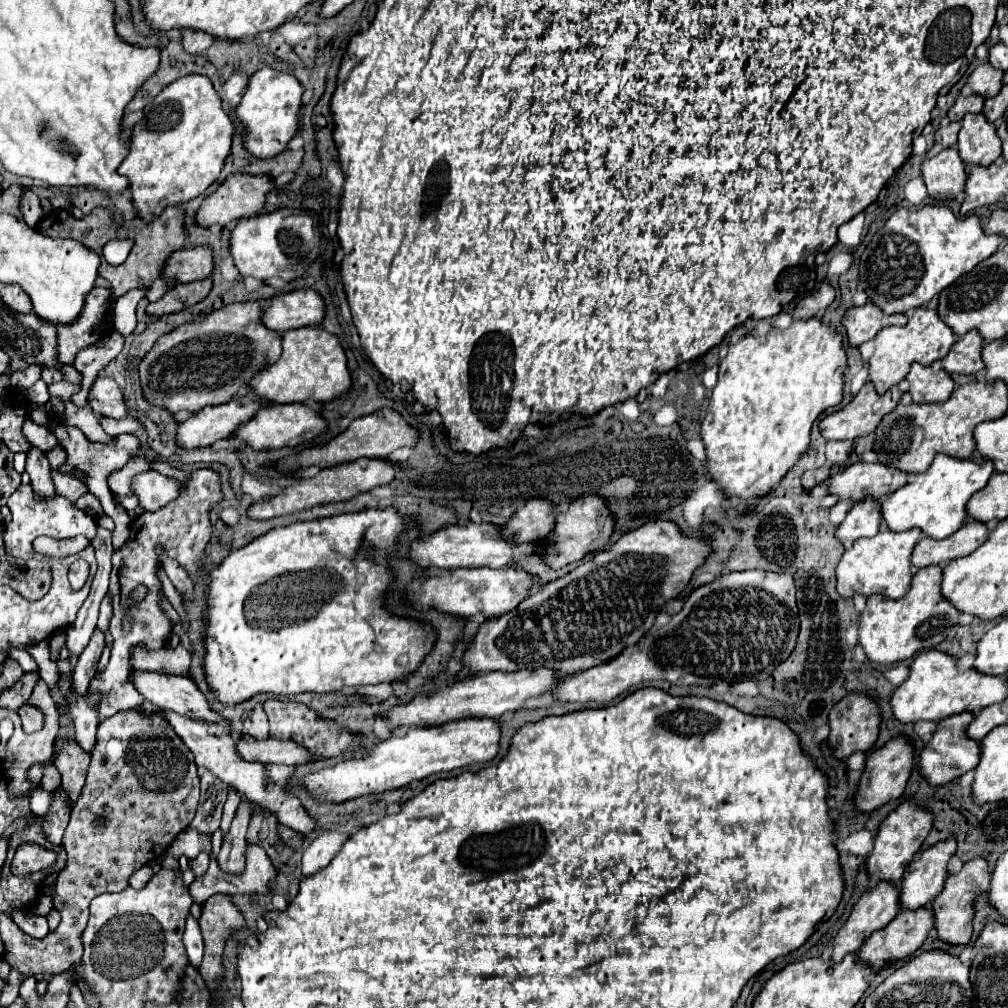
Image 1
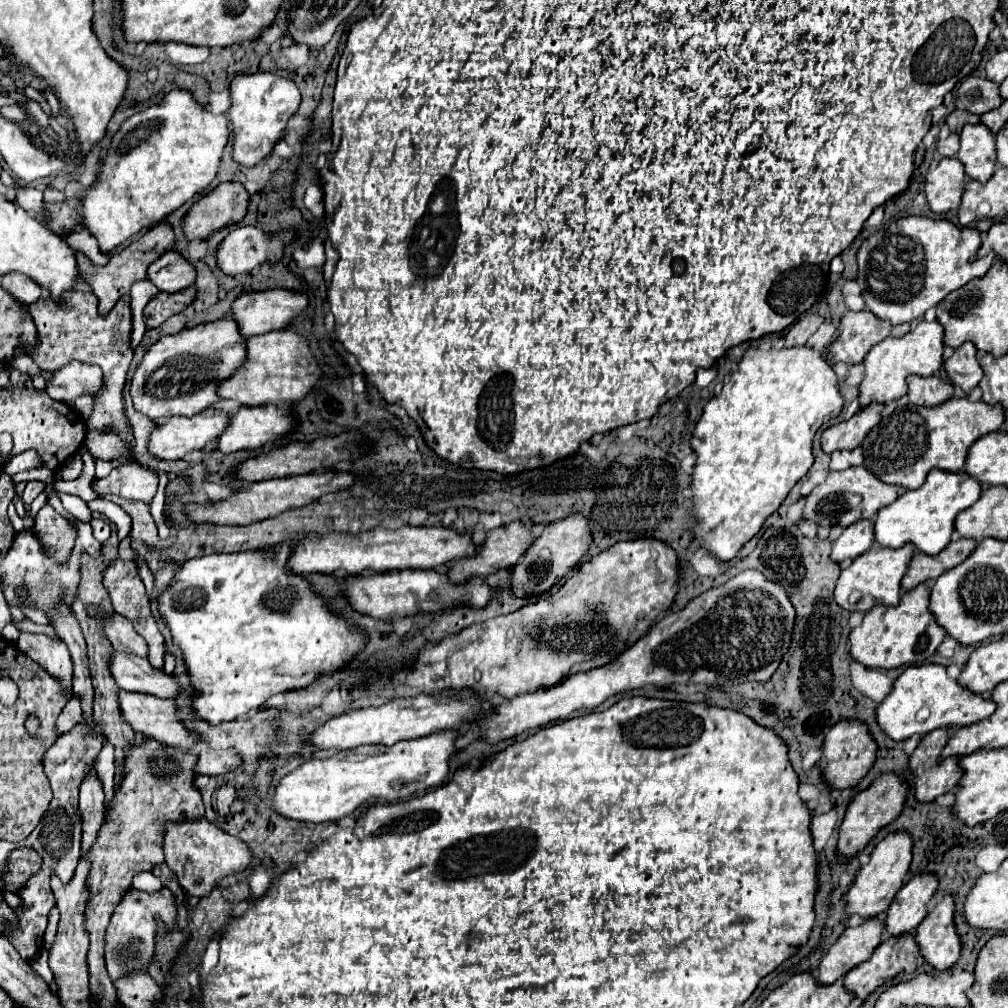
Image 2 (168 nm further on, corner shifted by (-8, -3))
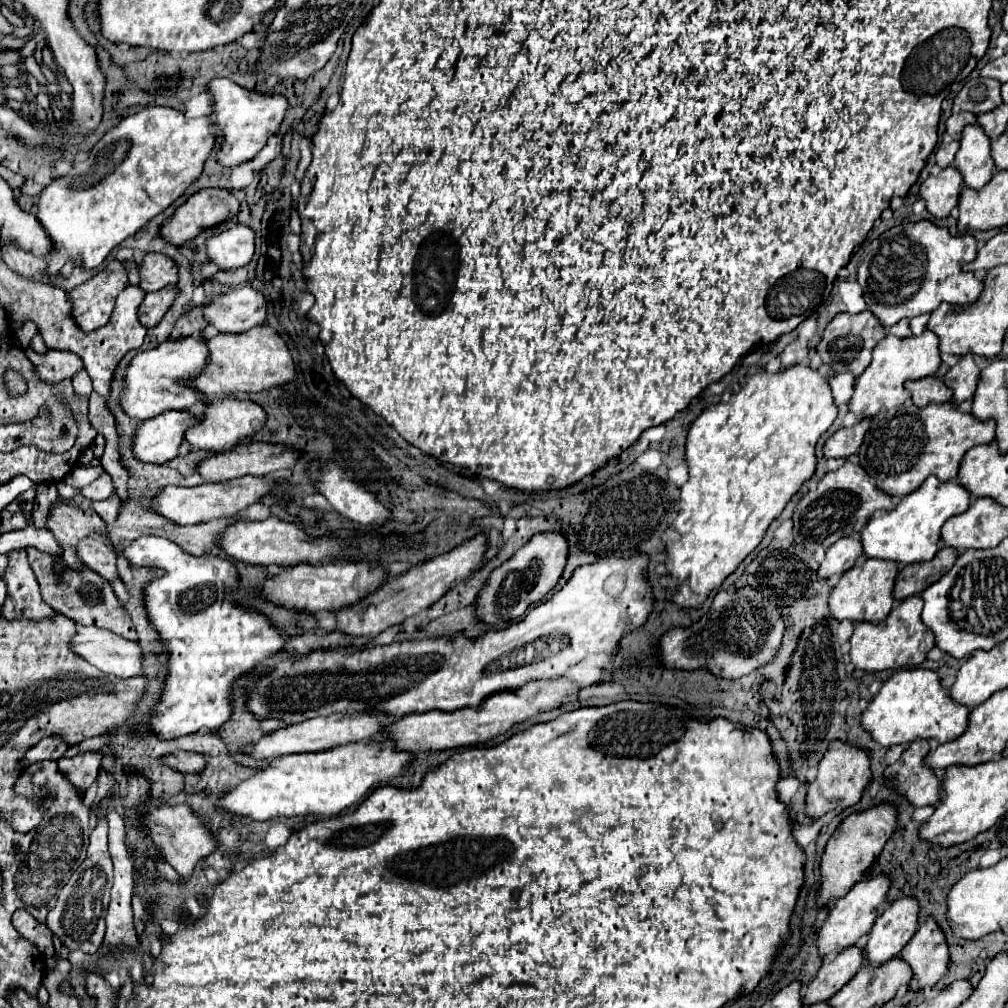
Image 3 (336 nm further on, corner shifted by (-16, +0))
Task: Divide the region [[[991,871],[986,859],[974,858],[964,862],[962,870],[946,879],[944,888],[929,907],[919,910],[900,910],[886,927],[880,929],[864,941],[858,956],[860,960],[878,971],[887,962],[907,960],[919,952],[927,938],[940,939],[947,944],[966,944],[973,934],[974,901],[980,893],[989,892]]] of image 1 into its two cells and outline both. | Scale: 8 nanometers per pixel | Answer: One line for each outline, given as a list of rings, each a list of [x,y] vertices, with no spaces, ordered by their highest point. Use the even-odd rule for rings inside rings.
[[[974,858],[964,862],[962,870],[946,879],[944,888],[929,905],[933,910],[935,930],[933,937],[947,944],[966,944],[973,934],[974,901],[980,893],[989,892],[991,871],[986,859]]]
[[[930,906],[922,907],[919,910],[900,910],[896,917],[886,924],[886,927],[876,931],[864,941],[858,950],[858,956],[860,960],[878,971],[887,962],[907,960],[907,958],[915,956],[922,947],[922,943],[932,937],[934,930],[934,916]]]

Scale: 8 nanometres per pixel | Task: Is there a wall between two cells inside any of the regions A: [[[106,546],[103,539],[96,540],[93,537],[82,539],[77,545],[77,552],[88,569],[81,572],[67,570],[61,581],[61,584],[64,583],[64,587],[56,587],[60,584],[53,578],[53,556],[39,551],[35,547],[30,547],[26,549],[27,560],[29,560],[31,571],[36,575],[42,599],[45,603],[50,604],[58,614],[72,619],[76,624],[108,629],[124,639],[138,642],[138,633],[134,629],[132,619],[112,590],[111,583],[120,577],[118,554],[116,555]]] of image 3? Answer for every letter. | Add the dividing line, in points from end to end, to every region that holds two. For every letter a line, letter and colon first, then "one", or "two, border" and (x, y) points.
A: two, border (88, 569), (99, 574), (110, 584)

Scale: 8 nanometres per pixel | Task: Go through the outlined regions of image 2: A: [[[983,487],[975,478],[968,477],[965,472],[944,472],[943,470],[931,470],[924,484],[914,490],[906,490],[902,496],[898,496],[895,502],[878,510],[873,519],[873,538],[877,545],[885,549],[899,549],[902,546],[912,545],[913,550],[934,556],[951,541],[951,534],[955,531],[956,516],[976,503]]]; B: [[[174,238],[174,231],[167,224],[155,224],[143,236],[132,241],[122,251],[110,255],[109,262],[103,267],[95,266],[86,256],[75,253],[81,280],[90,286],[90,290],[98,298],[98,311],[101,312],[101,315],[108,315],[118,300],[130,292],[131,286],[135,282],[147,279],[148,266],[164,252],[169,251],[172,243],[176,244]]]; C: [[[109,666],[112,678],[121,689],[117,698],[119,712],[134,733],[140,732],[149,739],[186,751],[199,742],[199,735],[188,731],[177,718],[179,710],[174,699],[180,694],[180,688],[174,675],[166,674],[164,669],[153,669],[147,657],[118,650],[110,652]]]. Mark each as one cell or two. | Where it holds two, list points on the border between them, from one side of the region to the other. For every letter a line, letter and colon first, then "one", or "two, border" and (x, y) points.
A: one
B: one
C: two, border (121, 690), (144, 691), (158, 697), (173, 700)

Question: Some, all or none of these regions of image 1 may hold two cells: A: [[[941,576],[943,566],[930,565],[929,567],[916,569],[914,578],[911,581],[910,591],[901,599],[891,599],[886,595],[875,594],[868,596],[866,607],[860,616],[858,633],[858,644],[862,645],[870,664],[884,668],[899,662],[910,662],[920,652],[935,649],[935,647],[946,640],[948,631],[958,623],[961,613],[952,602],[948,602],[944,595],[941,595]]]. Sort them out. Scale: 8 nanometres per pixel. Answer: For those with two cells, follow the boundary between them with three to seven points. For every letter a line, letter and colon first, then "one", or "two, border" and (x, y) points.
A: one

